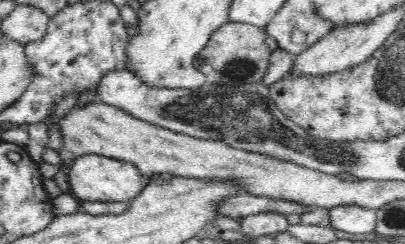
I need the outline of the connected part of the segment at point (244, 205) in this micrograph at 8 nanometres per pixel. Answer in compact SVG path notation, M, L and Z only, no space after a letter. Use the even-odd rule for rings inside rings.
M239 194L239 196L227 198L227 200L223 200L223 202L219 204L219 215L231 219L240 219L261 212L279 212L286 216L290 214L301 216L304 212L309 212L310 209L311 208L303 207L298 203L273 201L257 196Z

